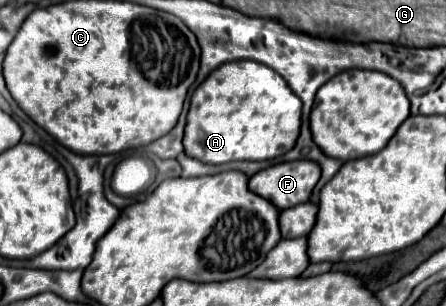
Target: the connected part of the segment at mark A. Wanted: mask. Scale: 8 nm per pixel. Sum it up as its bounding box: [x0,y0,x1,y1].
[185,61,301,163]

